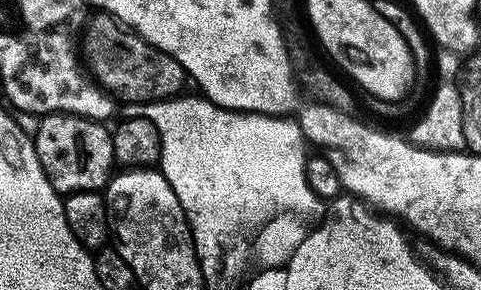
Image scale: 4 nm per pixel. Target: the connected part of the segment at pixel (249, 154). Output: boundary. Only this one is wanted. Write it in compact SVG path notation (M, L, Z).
M184 94L178 100L179 103L179 139L177 139L177 146L183 151L183 199L179 202L183 210L183 217L186 226L194 225L196 227L195 234L197 235L219 235L219 247L199 247L199 251L203 251L203 264L207 264L207 257L209 255L225 255L225 229L235 229L239 225L245 227L253 227L259 225L261 227L261 257L265 257L265 261L271 263L279 262L287 254L288 248L295 244L295 240L302 235L303 227L310 223L310 219L314 218L316 212L325 209L318 195L309 185L307 180L307 161L309 158L309 151L303 148L303 131L291 119L275 119L274 114L271 113L244 113L241 111L224 111L216 103L211 102L206 97L200 97L198 94L187 95Z

